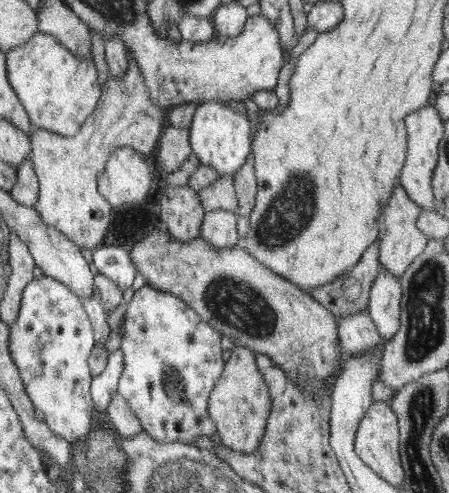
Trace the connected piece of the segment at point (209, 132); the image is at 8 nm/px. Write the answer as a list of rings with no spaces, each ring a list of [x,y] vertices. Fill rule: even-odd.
[[[211,101],[197,107],[189,126],[190,147],[200,166],[213,167],[220,178],[234,175],[252,153],[253,126],[250,120],[231,109],[227,103]]]

